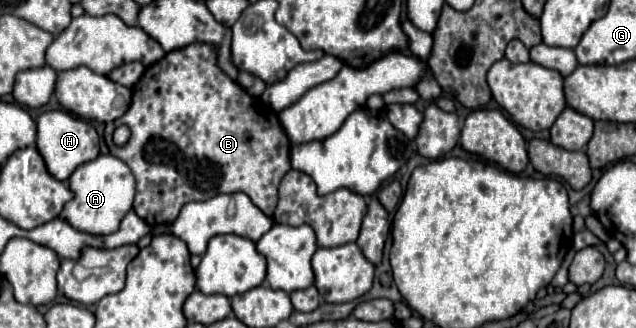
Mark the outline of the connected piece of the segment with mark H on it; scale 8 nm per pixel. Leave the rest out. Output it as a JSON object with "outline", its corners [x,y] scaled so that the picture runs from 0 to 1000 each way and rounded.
{"outline":[[[80,335],[58,360],[58,457],[68,476],[71,506],[77,506],[77,530],[102,555],[121,506],[146,488],[156,470],[156,415],[140,372],[102,335]]]}

